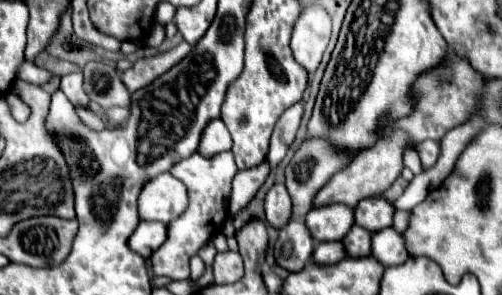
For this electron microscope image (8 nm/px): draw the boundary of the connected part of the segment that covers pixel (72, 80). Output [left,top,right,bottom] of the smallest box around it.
[61,72,89,108]

